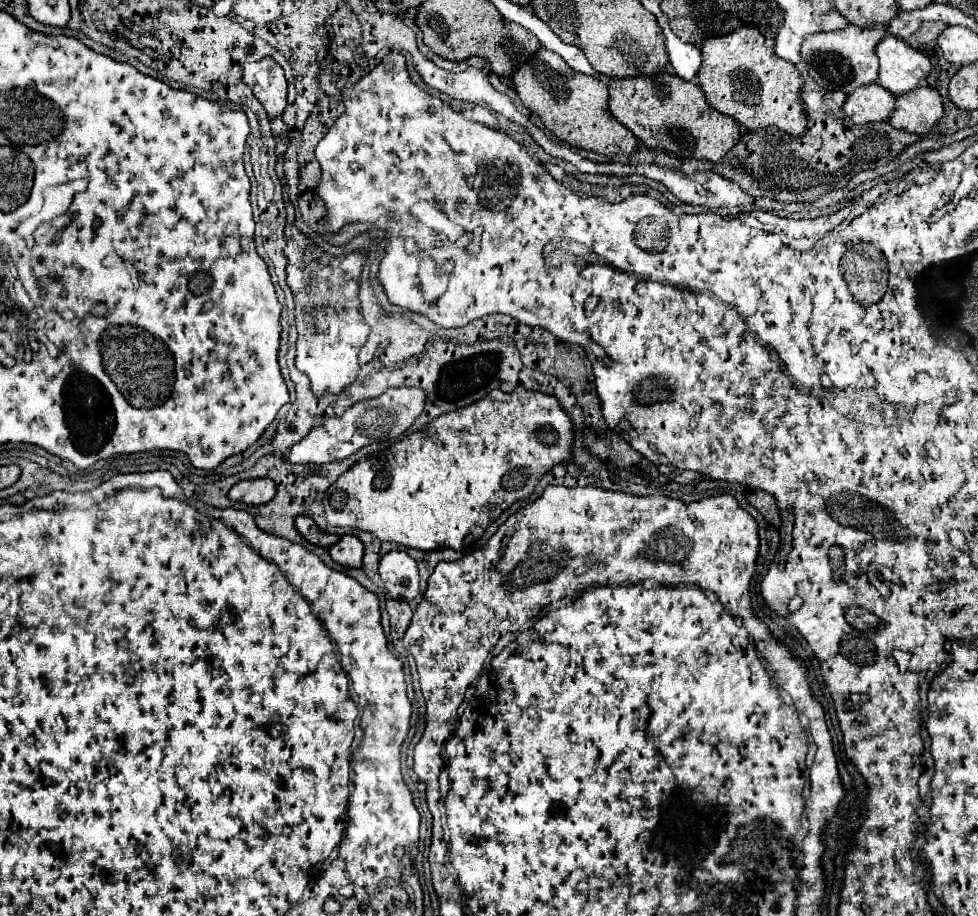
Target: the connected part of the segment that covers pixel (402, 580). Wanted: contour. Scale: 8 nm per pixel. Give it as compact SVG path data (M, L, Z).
M392 550L380 560L380 576L396 600L412 600L418 596L418 566L402 550Z

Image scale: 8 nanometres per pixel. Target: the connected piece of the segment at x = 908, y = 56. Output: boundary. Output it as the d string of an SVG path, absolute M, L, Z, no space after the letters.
M890 34L884 36L884 42L880 42L880 48L876 48L876 54L880 60L878 84L894 96L908 94L916 86L922 86L928 76L924 68L932 68L928 56Z

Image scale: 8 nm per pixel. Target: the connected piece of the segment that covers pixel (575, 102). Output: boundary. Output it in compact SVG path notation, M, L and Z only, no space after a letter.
M540 50L530 62L514 72L512 84L522 104L538 114L542 124L562 142L608 156L632 154L638 148L638 138L608 110L608 86L602 84L598 76L574 72L558 54Z

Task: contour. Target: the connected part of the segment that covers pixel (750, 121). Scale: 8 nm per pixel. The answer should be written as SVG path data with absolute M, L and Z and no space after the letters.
M744 26L726 38L708 38L702 46L702 58L704 66L696 78L712 108L744 124L748 130L774 126L794 138L806 132L808 120L802 106L804 78L794 64L778 58L766 46L764 36L756 28Z

